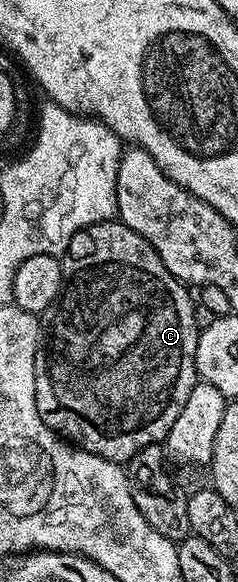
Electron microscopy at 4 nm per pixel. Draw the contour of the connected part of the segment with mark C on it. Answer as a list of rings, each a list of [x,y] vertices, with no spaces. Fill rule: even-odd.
[[[116,218],[103,220],[100,224],[91,224],[78,230],[78,234],[70,238],[70,246],[62,257],[60,269],[62,270],[60,295],[56,297],[56,303],[42,313],[40,320],[40,349],[36,352],[36,373],[34,374],[34,394],[38,414],[42,422],[46,422],[46,426],[51,428],[57,436],[67,438],[77,448],[85,448],[90,454],[98,454],[110,462],[124,466],[130,458],[134,458],[134,454],[138,454],[138,450],[151,444],[167,441],[170,426],[174,426],[174,418],[182,414],[182,406],[186,406],[186,398],[190,398],[190,390],[198,382],[196,343],[200,337],[200,329],[194,322],[196,309],[194,296],[185,285],[170,274],[170,270],[166,270],[162,258],[152,249],[150,242],[134,234],[130,226],[121,224]]]

